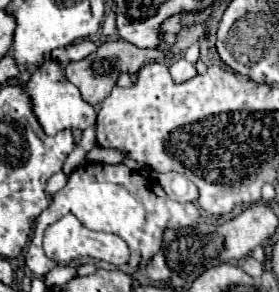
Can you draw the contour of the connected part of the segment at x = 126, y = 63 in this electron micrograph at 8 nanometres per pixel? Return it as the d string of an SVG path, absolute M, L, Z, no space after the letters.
M118 39L118 41L112 41L112 43L102 43L94 53L84 57L82 61L68 63L64 73L66 73L66 79L80 89L82 99L86 103L100 105L110 95L110 91L114 89L116 79L118 79L120 73L134 75L134 73L138 73L140 67L142 67L142 53L140 53L140 49L136 45L124 41L124 39Z

